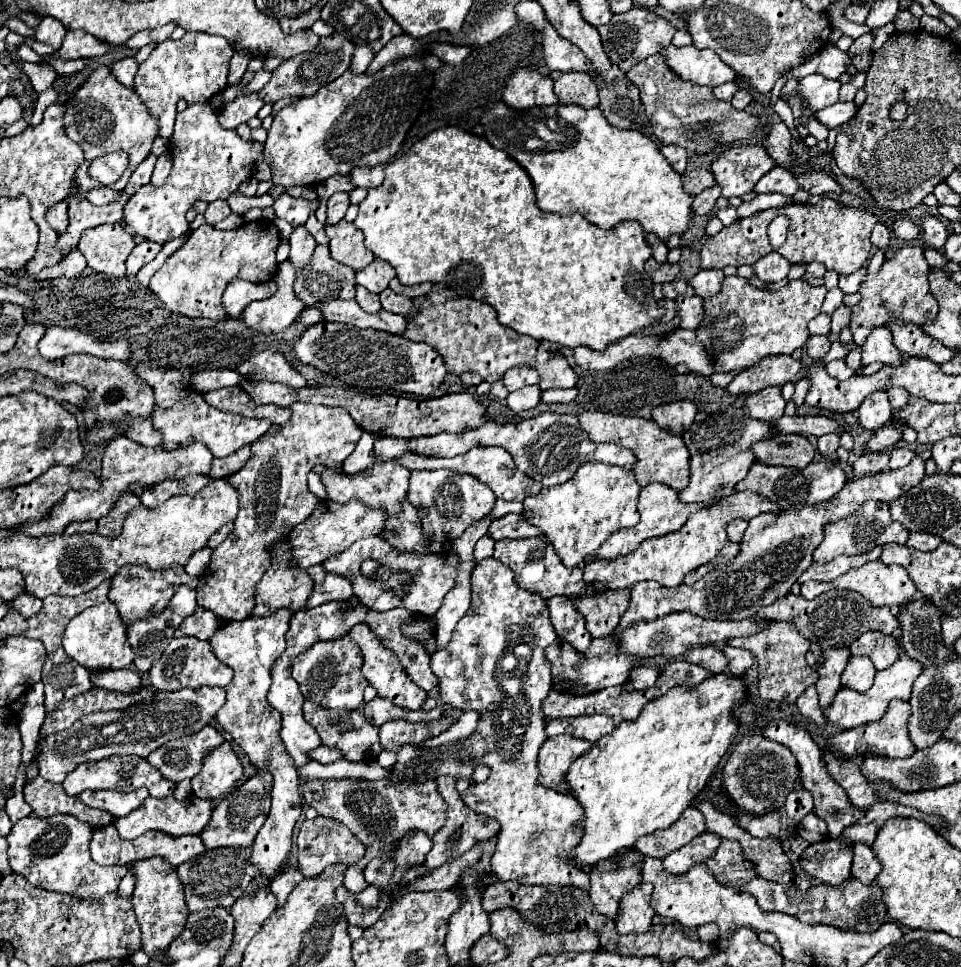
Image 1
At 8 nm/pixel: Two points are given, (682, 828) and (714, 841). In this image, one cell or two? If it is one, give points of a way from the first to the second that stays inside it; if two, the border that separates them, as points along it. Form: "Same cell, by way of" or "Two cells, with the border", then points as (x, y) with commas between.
Two cells, with the border (661, 859), (666, 854), (689, 844), (692, 838), (706, 831)

